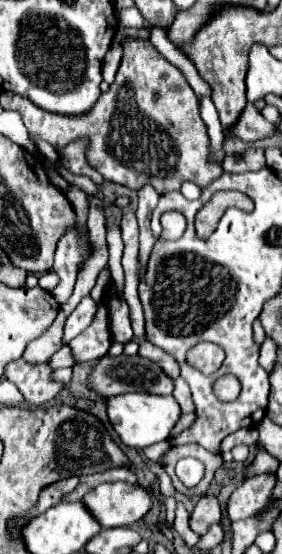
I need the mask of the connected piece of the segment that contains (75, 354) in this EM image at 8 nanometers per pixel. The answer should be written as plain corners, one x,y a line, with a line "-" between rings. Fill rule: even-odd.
104,300
98,302
98,310
92,324
82,334
78,334
68,346
72,350
72,358
76,364
84,364
106,354
106,350
110,348
110,328
108,308

